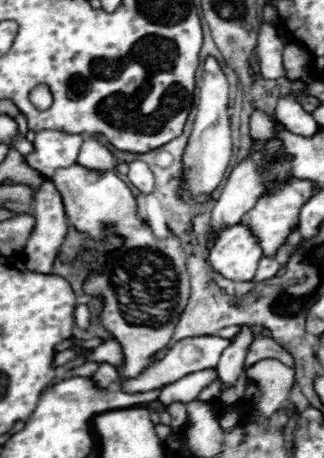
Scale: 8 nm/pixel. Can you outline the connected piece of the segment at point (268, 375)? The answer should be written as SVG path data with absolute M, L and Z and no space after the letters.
M260 360L250 366L246 374L256 380L262 390L260 400L254 406L254 422L264 424L266 420L270 420L270 416L274 416L274 412L284 406L294 384L294 370L278 360Z

